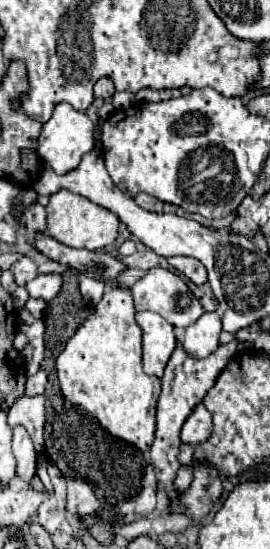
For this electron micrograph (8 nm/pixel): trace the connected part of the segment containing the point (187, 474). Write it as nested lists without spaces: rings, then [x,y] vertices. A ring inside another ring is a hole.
[[[181,466],[177,472],[176,479],[174,480],[174,490],[176,492],[184,492],[190,488],[190,482],[193,480],[193,470]]]

